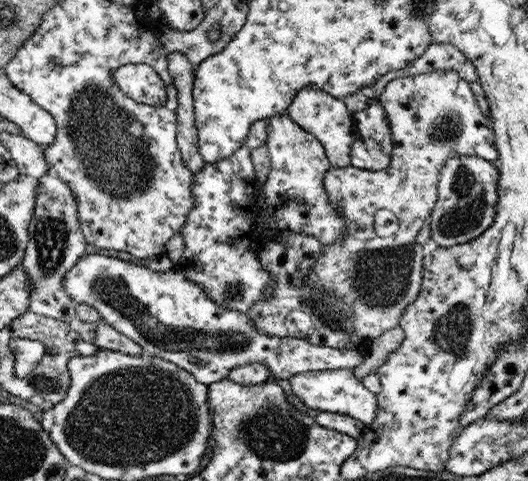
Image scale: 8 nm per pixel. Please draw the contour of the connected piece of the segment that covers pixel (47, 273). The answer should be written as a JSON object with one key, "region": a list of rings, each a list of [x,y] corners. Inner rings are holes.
{"region":[[[49,172],[39,180],[35,197],[34,214],[28,225],[29,239],[20,264],[30,280],[29,316],[37,318],[49,316],[61,320],[69,324],[72,330],[80,335],[80,338],[86,342],[95,343],[101,350],[119,350],[132,356],[144,355],[145,352],[139,344],[112,328],[101,318],[96,322],[80,320],[75,309],[77,303],[63,291],[66,271],[69,271],[84,256],[86,246],[88,246],[78,222],[76,201],[71,188],[61,178]]]}

